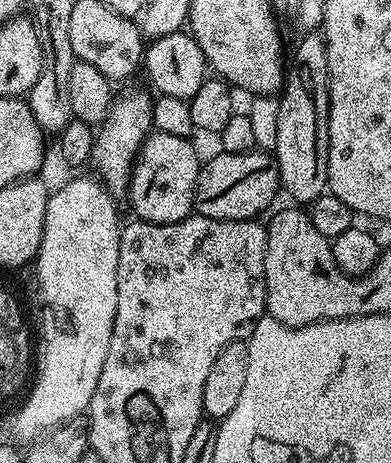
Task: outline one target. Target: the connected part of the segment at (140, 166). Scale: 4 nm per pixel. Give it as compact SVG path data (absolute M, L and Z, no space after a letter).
M152 132L139 148L131 171L131 186L126 191L126 196L131 197L131 209L135 212L132 214L138 220L168 225L192 216L201 157L195 154L191 143L185 137Z

